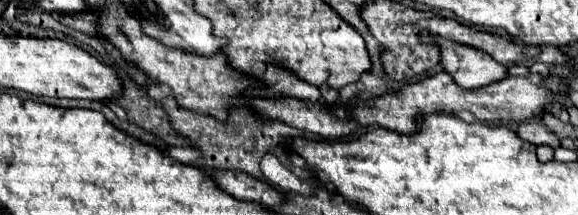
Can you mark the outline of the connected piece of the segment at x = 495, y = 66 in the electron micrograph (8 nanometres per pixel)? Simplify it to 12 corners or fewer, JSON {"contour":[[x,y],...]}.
{"contour":[[443,48],[441,64],[471,90],[507,78],[483,50]]}

